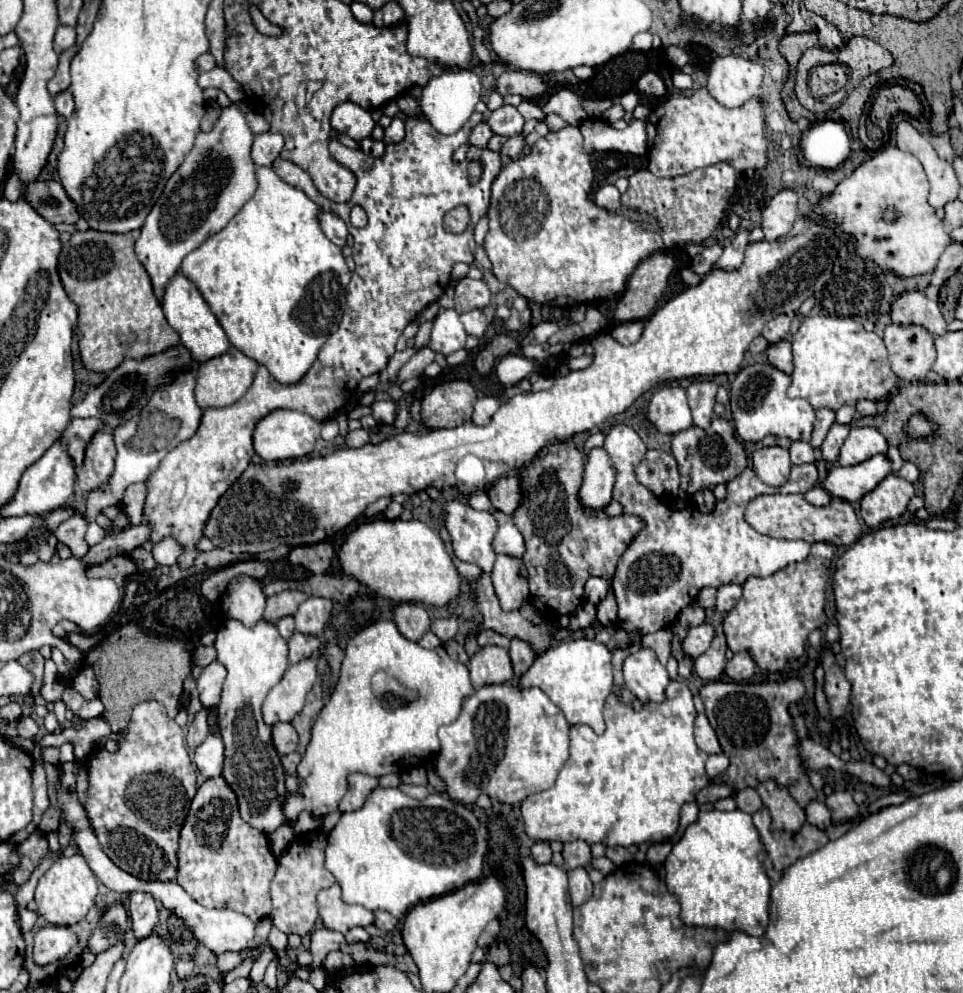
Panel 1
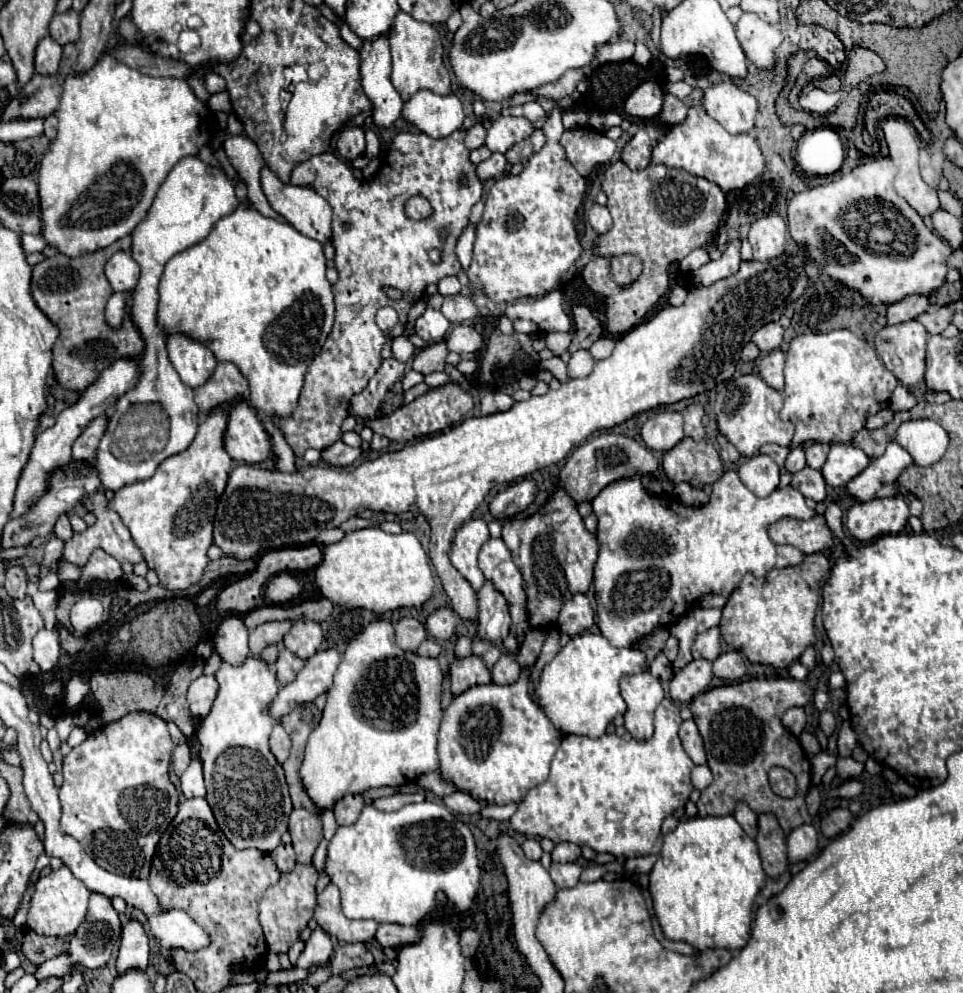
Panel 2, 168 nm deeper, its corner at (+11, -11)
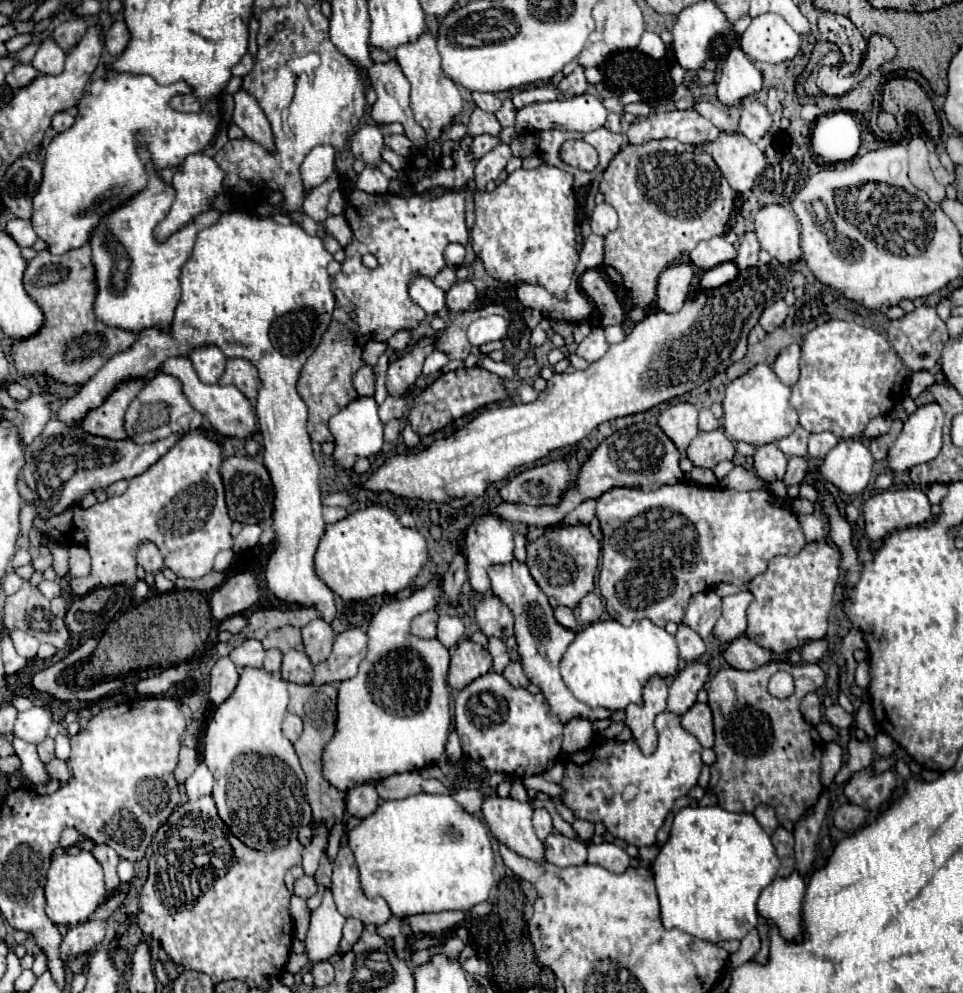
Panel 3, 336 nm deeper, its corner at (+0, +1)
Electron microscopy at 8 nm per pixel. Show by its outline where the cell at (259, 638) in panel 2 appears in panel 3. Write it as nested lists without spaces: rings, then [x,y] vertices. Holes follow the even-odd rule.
[[[282,627],[278,631],[272,631],[268,633],[264,639],[262,639],[262,645],[264,649],[278,649],[280,653],[288,651],[288,649],[298,649],[298,651],[304,651],[302,649],[302,637],[300,637],[300,629],[298,627]]]

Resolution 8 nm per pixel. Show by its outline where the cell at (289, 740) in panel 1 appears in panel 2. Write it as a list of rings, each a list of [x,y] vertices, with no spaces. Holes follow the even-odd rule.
[[[279,723],[273,727],[273,733],[269,737],[269,747],[271,747],[271,753],[275,755],[275,759],[279,763],[285,763],[285,759],[289,757],[291,739],[289,739],[289,735],[285,733],[285,729]]]

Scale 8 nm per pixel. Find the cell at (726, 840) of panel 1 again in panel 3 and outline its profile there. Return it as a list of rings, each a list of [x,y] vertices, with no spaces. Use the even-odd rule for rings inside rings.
[[[684,807],[676,813],[670,839],[662,845],[652,865],[662,925],[666,929],[682,929],[684,933],[710,943],[730,939],[740,941],[750,929],[756,927],[758,895],[774,881],[778,867],[780,859],[772,847],[772,841],[754,815],[730,813],[722,807]]]

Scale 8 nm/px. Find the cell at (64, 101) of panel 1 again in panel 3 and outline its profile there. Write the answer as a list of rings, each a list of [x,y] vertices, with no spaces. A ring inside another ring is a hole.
[[[58,113],[58,115],[52,119],[52,129],[54,129],[56,133],[62,133],[62,131],[66,131],[68,127],[72,127],[72,123],[74,123],[74,117],[72,117],[72,115],[68,115],[68,113]]]

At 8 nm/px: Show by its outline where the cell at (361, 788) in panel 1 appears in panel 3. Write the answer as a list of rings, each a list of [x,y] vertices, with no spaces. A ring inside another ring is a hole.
[[[358,785],[358,787],[352,787],[348,791],[348,813],[352,817],[358,817],[358,819],[364,819],[368,815],[372,815],[378,807],[378,793],[374,789],[374,785]]]

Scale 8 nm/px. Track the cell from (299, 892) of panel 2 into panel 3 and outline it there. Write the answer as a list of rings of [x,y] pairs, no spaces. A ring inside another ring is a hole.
[[[300,877],[296,883],[294,883],[294,893],[298,895],[298,897],[302,897],[302,899],[308,899],[308,897],[312,897],[314,893],[316,893],[316,881],[314,881],[314,877]]]

